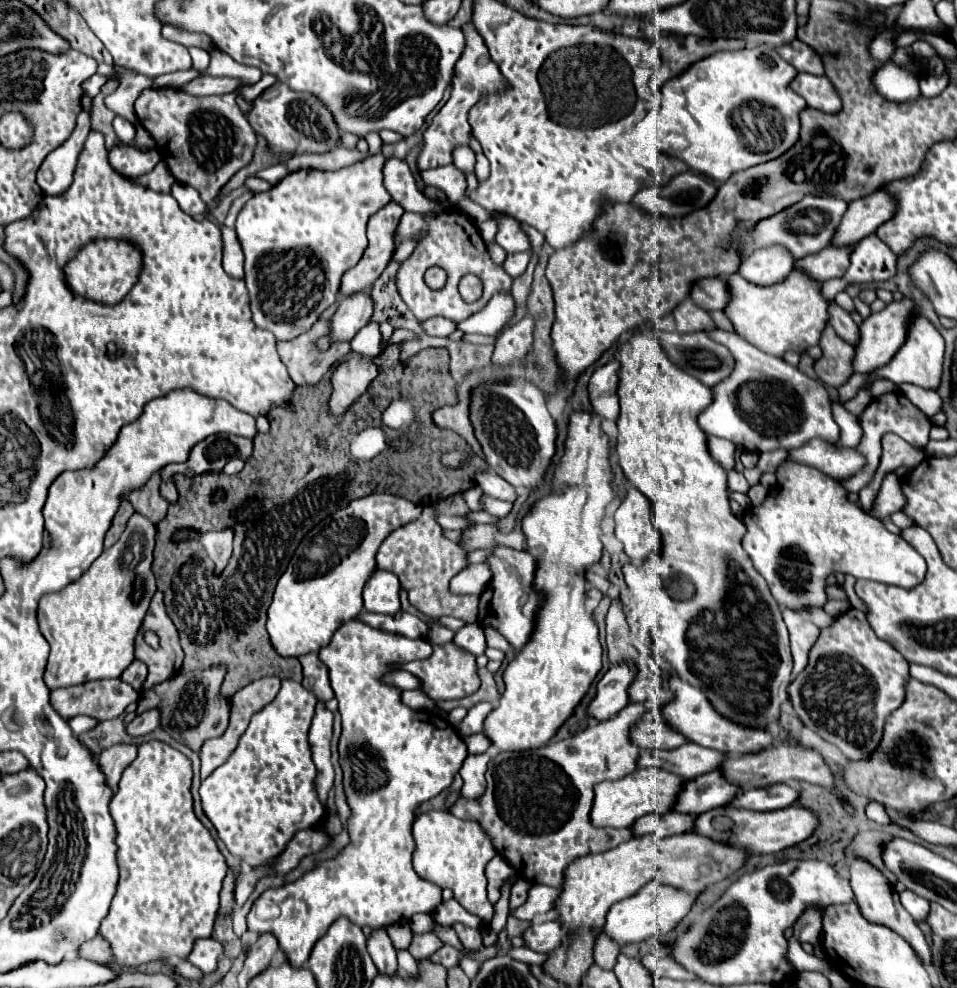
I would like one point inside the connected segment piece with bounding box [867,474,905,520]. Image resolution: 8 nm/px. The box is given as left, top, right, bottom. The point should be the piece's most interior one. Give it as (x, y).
(889, 500)

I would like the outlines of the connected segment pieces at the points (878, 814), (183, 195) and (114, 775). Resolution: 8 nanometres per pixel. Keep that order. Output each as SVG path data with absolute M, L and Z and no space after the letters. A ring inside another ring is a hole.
M869 802L867 808L865 808L865 812L867 812L869 820L875 820L877 824L891 824L891 818L887 816L885 806L879 804L879 802Z
M175 182L173 188L171 188L171 196L179 202L179 206L183 208L183 212L187 212L187 214L191 214L191 216L205 214L209 220L213 220L211 214L209 214L209 210L207 210L207 204L199 198L199 192L197 192L195 188Z
M115 744L101 752L97 762L99 762L99 766L107 778L105 782L113 794L117 792L121 772L135 760L135 756L137 756L137 746L129 746L129 744Z

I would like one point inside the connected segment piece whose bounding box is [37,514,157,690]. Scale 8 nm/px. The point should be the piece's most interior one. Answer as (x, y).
(115, 592)

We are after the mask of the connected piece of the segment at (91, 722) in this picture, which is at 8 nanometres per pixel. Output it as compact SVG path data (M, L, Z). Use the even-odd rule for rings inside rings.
M75 716L75 718L69 720L69 726L73 728L75 734L91 732L97 724L99 724L99 720L95 720L95 718L91 718L91 716Z

